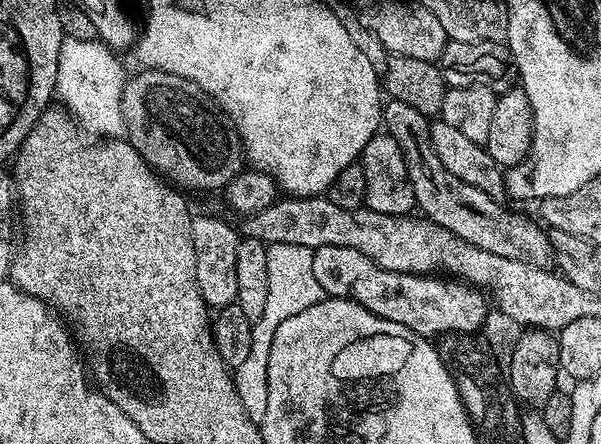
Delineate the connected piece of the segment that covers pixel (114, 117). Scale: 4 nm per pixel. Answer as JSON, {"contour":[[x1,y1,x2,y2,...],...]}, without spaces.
{"contour":[[101,39,73,40,74,79,66,65,59,66,57,98,65,105,77,126,92,137,118,137,125,132,122,116,122,91,126,87,127,72,122,72,122,63]]}

